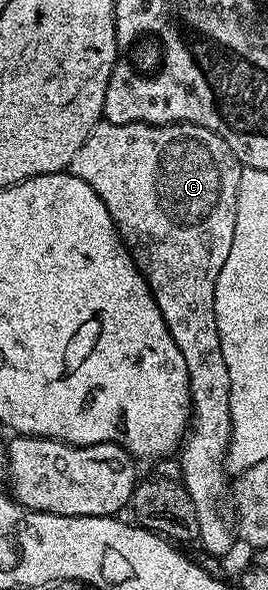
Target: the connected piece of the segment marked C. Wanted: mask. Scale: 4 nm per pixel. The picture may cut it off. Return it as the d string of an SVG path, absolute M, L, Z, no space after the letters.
M100 122L93 126L89 138L85 138L85 142L81 142L81 150L77 150L77 154L73 154L73 162L69 169L72 176L81 178L81 182L93 186L97 198L101 198L101 202L105 202L105 210L109 210L109 218L113 218L115 229L119 232L119 237L123 239L124 246L130 250L131 256L135 259L135 265L143 273L143 277L147 279L153 298L165 318L165 326L169 330L169 334L173 334L173 342L177 342L177 350L181 350L181 358L185 358L185 370L188 371L189 386L191 387L191 423L177 452L180 472L178 475L181 477L181 483L185 486L189 498L193 498L193 506L197 510L198 543L203 544L204 550L211 556L225 555L231 548L231 536L233 540L232 525L229 523L228 517L226 520L222 510L219 509L219 495L222 492L224 495L229 488L229 473L223 467L223 459L227 457L227 447L231 441L231 419L229 418L229 370L225 370L225 354L221 354L221 338L217 334L217 318L213 310L213 298L217 286L217 274L221 274L221 266L225 266L225 258L229 258L229 249L233 247L237 190L243 169L243 165L235 157L233 150L229 150L229 142L225 142L223 135L211 128L196 124L109 124L106 122Z

